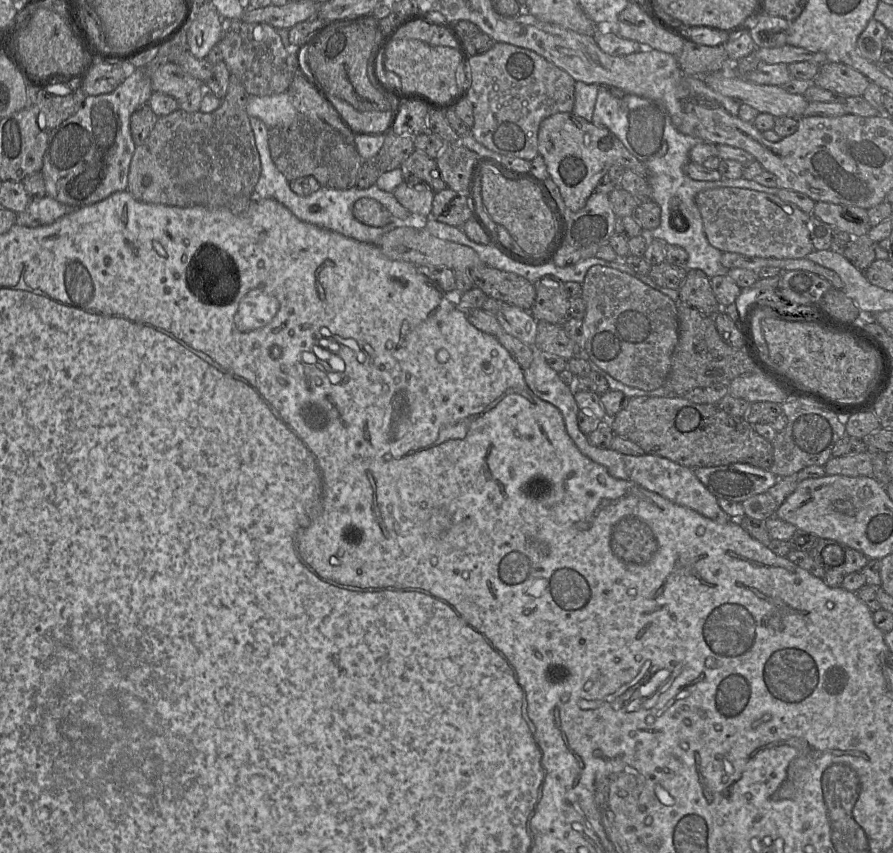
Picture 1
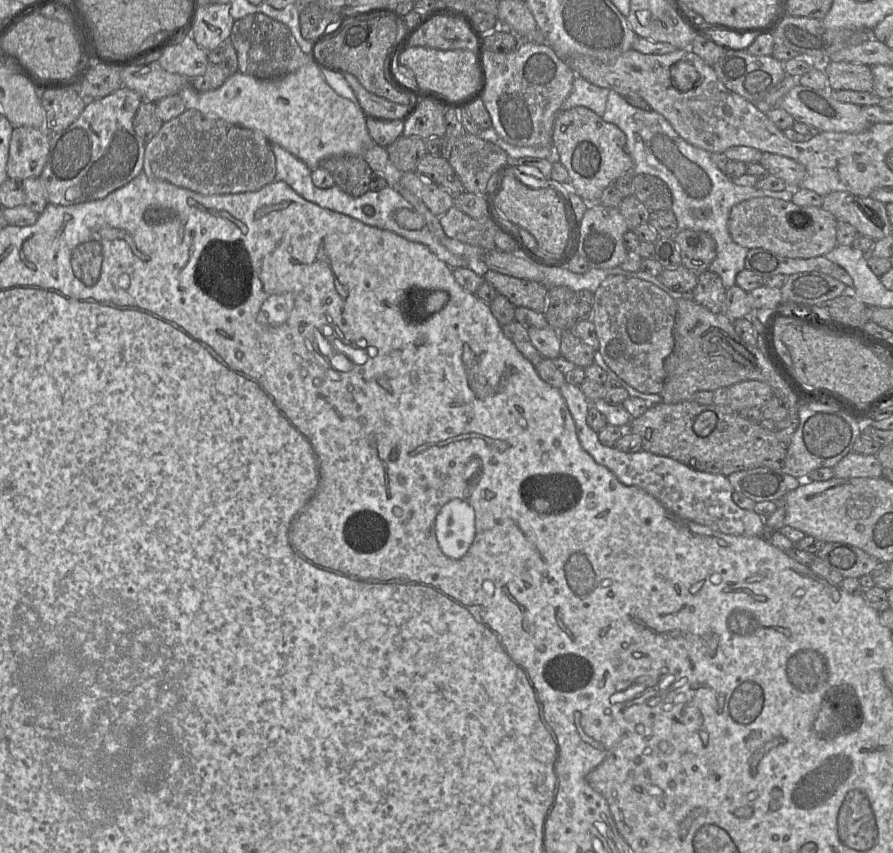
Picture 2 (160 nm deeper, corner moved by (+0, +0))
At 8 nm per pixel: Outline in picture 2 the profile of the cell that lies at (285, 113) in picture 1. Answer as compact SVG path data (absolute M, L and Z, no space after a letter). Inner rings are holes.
M315 60L297 71L280 78L261 80L237 71L219 88L198 92L189 83L178 93L186 109L195 109L207 115L215 115L231 124L262 133L271 144L277 144L304 162L311 170L319 167L327 158L342 155L360 155L373 145L367 129L367 116L357 102L340 96L326 82L322 67Z

